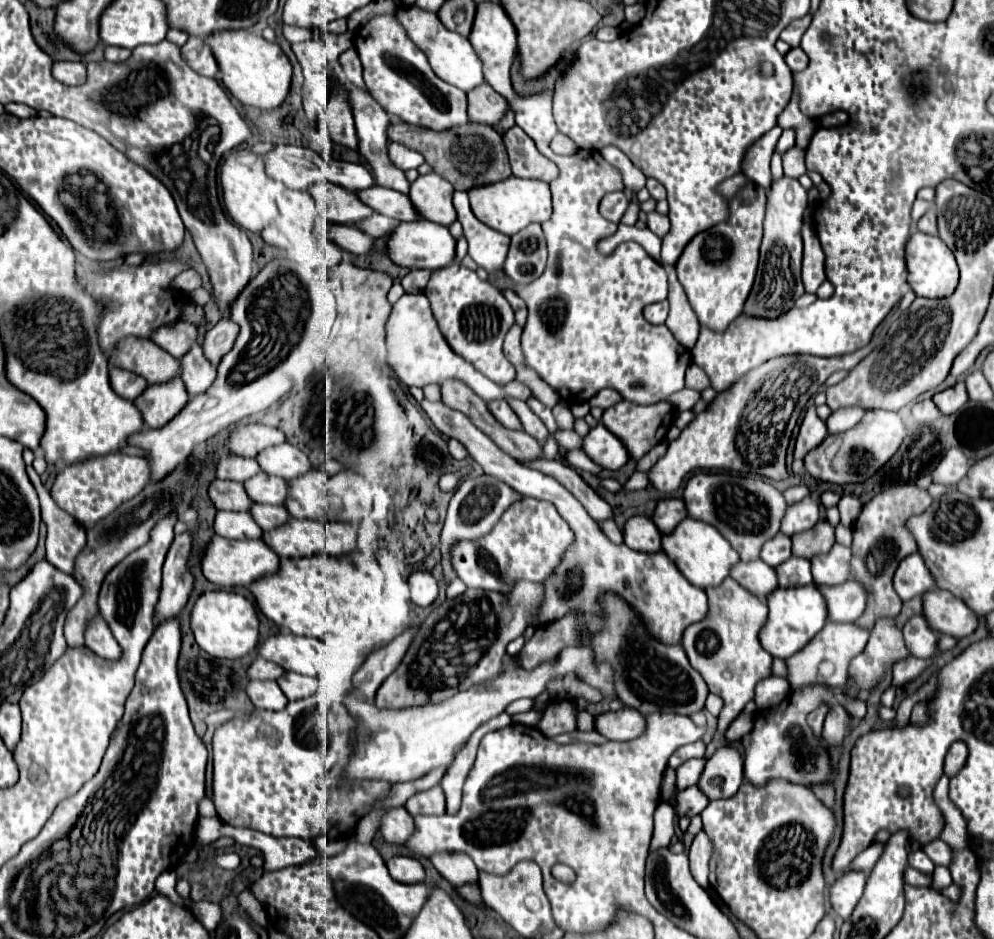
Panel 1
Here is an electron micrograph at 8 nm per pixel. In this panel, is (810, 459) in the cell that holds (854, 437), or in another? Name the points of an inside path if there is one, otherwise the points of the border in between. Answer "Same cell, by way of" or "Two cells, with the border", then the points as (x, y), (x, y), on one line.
Same cell, by way of (828, 442)

